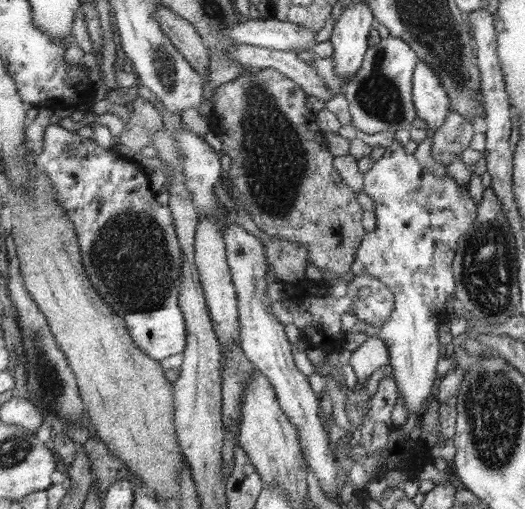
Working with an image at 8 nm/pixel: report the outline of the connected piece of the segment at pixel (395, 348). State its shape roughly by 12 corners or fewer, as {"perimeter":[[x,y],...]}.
{"perimeter":[[397,140],[363,174],[375,229],[352,264],[394,309],[378,337],[424,410],[453,260],[477,204]]}

